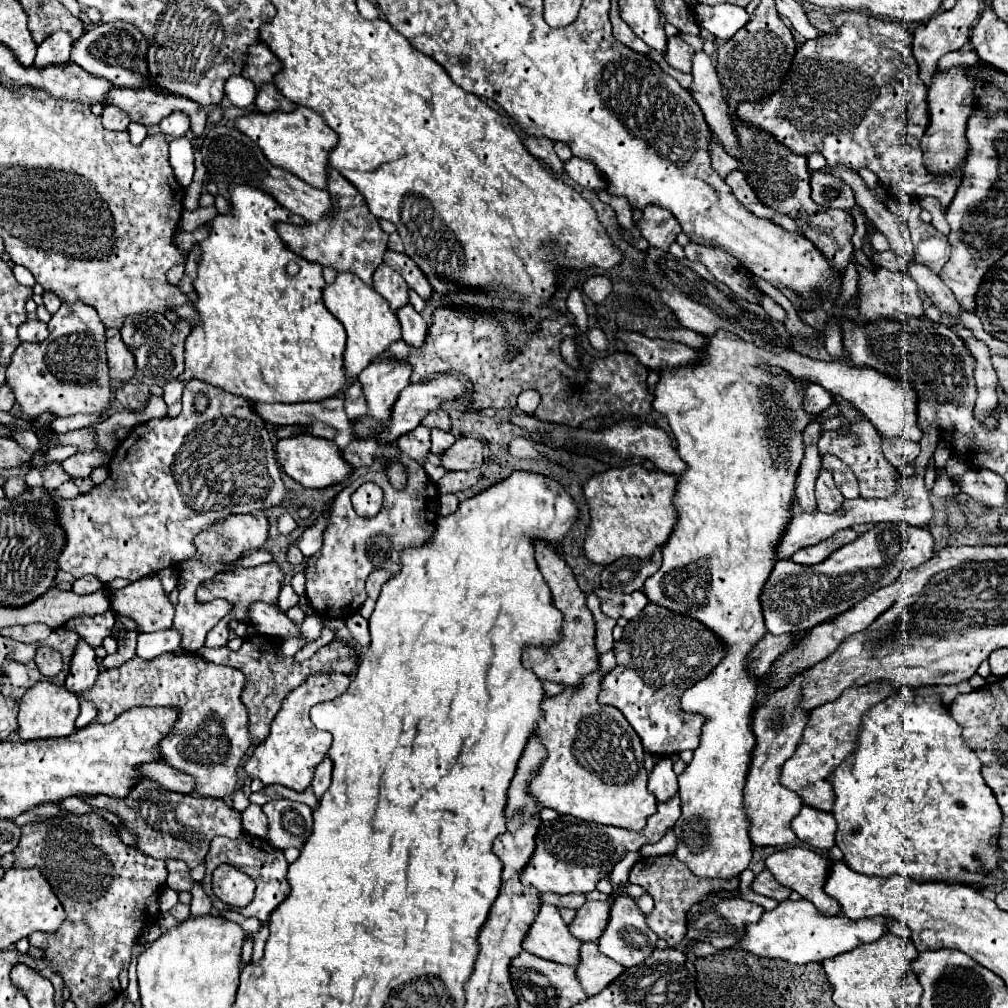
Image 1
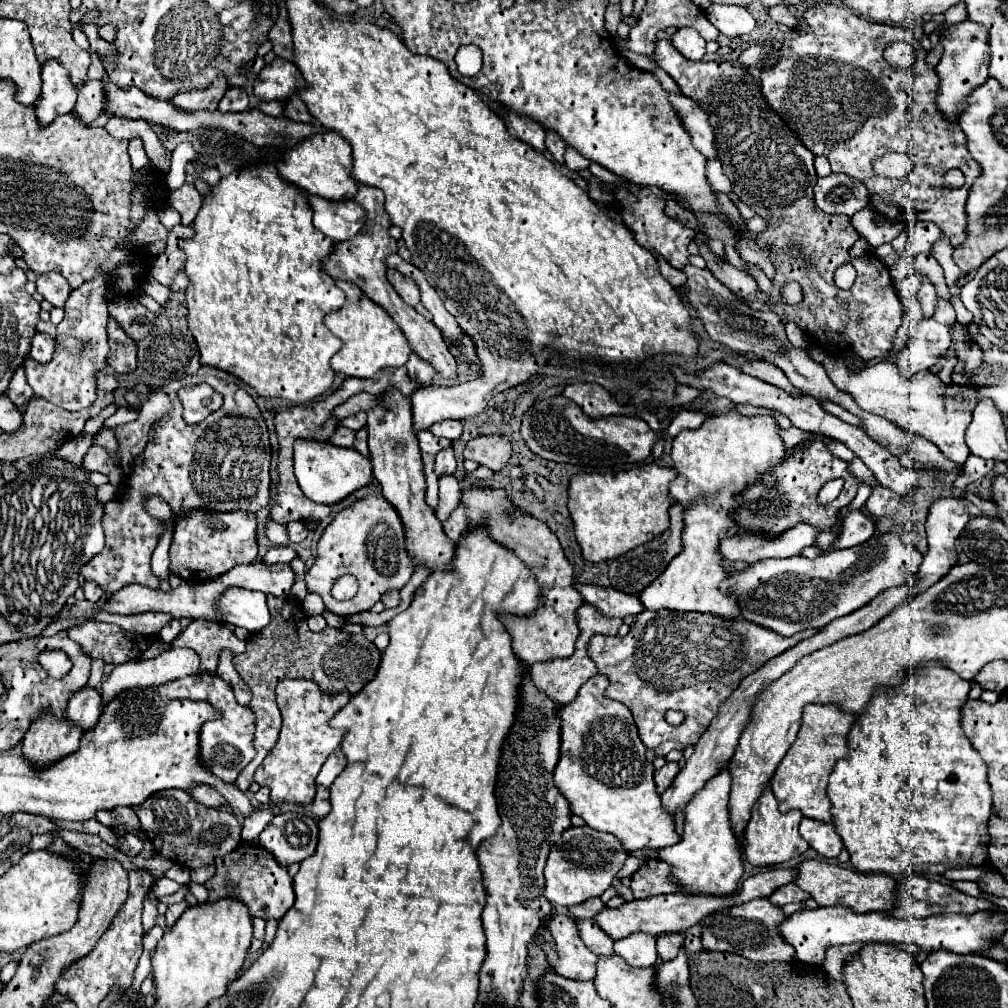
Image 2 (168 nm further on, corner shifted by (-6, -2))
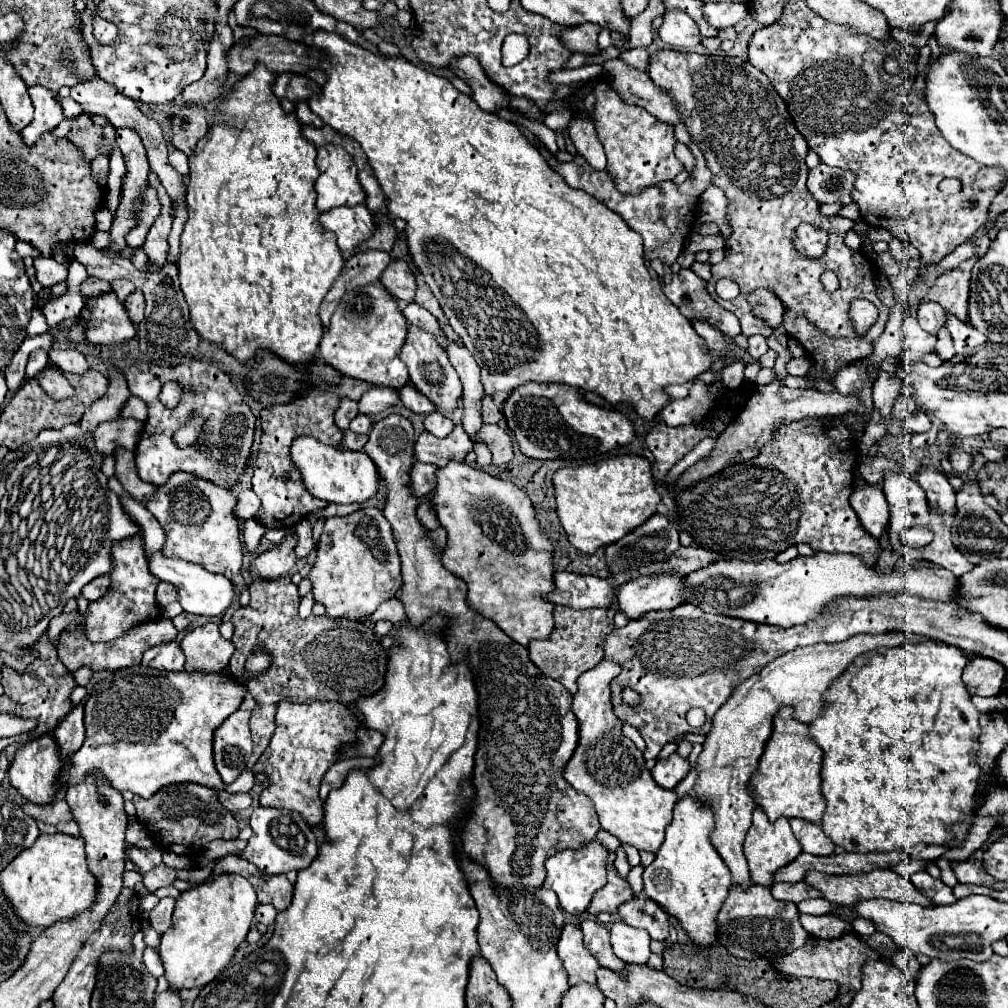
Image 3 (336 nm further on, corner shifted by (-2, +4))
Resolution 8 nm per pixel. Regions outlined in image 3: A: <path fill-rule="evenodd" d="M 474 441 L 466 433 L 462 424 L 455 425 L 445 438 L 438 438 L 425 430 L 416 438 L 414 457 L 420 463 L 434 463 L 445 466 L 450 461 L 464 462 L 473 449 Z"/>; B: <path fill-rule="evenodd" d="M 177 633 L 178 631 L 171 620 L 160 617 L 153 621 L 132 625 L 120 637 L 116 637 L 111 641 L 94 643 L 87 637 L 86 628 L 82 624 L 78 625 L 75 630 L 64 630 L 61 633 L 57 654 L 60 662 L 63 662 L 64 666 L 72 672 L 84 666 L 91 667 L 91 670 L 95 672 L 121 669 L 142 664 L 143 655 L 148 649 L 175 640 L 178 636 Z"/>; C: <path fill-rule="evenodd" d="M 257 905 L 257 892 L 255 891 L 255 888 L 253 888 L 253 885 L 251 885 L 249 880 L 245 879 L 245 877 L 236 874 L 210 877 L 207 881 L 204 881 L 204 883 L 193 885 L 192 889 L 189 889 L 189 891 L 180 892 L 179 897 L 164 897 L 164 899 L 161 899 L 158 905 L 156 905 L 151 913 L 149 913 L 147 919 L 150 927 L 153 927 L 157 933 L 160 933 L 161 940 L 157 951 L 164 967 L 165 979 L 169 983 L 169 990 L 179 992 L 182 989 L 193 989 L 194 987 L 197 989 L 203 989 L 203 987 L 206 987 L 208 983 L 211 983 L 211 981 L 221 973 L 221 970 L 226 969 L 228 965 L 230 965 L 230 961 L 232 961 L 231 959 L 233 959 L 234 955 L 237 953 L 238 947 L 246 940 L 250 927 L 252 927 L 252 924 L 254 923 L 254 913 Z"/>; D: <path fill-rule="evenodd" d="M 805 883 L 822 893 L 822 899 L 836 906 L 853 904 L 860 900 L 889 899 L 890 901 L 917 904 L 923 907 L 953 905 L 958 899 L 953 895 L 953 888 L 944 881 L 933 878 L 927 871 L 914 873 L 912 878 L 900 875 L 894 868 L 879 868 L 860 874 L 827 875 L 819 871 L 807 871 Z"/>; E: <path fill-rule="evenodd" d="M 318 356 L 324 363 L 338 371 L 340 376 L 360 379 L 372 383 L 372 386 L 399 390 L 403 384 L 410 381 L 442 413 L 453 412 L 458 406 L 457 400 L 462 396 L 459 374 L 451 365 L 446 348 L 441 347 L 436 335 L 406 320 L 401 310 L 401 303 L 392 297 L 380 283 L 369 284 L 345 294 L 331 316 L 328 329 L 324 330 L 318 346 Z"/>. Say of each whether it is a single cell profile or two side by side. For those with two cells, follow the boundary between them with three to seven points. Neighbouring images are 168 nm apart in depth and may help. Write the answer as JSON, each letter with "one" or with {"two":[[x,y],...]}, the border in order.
{"A":"one","B":"one","C":{"two":[[176,898],[171,914],[171,924],[160,934]]},"D":{"two":[[911,879],[912,884],[932,905]]},"E":{"two":[[406,320],[406,334],[400,348],[399,357],[407,367],[409,380]]}}

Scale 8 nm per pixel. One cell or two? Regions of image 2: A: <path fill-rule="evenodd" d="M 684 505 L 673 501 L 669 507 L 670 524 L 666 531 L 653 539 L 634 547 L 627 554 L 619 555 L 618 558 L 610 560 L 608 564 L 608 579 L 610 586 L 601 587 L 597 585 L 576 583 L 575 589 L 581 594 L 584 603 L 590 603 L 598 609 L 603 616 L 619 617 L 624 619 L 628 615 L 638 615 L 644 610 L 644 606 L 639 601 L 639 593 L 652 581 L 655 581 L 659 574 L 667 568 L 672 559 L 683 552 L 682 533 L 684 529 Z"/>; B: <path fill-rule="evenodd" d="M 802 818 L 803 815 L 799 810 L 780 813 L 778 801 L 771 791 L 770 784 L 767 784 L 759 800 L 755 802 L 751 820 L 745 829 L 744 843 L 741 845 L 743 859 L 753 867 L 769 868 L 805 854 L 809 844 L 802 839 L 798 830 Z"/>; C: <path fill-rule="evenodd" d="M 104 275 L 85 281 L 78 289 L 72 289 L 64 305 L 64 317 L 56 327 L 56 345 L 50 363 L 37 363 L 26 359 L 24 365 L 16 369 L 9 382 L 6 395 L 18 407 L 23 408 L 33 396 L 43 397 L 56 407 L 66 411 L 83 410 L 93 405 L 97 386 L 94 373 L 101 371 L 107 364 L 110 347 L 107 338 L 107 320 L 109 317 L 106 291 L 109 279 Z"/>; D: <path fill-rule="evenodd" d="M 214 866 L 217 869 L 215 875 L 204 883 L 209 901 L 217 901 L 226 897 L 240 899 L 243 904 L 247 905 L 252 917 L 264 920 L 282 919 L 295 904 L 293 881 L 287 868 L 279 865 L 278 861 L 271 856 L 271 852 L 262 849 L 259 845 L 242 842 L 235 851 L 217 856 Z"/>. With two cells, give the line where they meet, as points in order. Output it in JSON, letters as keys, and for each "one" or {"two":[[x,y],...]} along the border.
{"A":{"two":[[609,586],[623,592],[637,595]]},"B":"one","C":{"two":[[24,365],[23,371],[34,395]]},"D":"one"}

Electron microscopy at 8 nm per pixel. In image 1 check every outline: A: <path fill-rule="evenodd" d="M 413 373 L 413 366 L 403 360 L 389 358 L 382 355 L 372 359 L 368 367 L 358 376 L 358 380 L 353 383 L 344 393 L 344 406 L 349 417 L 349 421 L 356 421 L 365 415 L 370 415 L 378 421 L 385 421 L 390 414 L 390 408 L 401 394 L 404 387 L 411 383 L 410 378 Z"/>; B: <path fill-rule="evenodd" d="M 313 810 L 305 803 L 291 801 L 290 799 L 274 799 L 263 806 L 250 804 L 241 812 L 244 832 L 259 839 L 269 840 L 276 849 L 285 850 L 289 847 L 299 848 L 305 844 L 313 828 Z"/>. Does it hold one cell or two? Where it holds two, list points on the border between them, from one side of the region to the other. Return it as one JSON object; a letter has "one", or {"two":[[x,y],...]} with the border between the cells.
{"A":{"two":[[359,379],[367,405],[367,414]]},"B":{"two":[[262,806],[262,812],[268,822],[268,839]]}}

